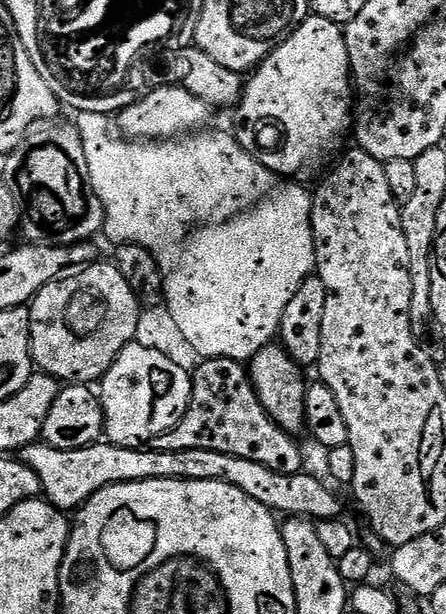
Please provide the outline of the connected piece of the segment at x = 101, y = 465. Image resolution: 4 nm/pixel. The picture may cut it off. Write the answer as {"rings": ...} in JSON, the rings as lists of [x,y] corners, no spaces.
{"rings":[[[101,440],[86,448],[63,450],[54,448],[47,442],[31,442],[18,457],[36,473],[40,481],[43,497],[59,510],[75,512],[90,496],[102,488],[119,482],[141,482],[142,480],[210,480],[230,484],[246,496],[258,500],[267,510],[288,516],[311,517],[317,521],[341,515],[340,502],[333,492],[316,477],[301,472],[284,474],[266,468],[266,464],[254,464],[254,460],[242,460],[222,452],[210,452],[206,448],[186,448],[178,452],[153,450],[151,448],[126,448],[114,446]]]}

